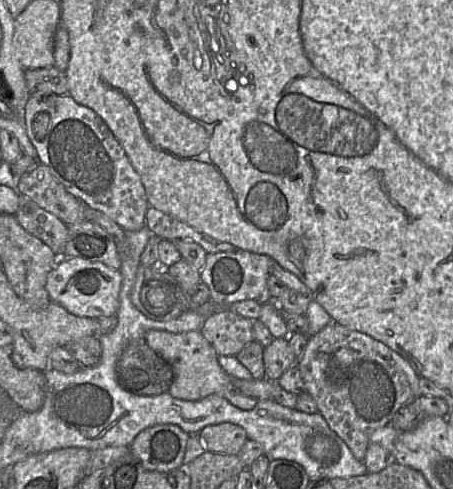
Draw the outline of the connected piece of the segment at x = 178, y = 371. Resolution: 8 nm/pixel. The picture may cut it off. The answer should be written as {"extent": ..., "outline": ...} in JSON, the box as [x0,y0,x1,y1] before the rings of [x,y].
{"extent":[145,329,282,410],"outline":[[[151,329],[146,332],[145,340],[172,367],[174,380],[169,393],[174,398],[198,401],[216,394],[242,410],[251,410],[261,400],[274,400],[282,388],[277,381],[267,378],[244,380],[228,374],[218,362],[218,353],[200,331],[171,333]]]}

